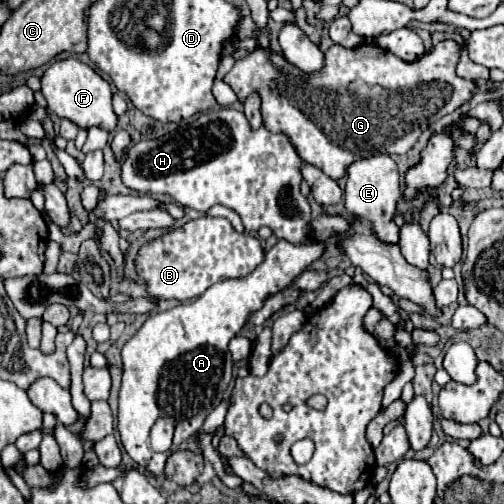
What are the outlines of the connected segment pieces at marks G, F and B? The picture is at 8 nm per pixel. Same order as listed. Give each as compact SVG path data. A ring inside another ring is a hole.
M456 40L438 42L430 52L422 54L414 62L404 62L392 52L382 50L374 42L360 44L356 48L334 44L324 52L322 70L300 72L300 68L292 66L280 52L256 48L242 60L236 60L232 70L224 76L224 82L236 92L240 102L244 102L252 94L258 94L262 100L260 112L264 118L264 126L276 134L284 132L306 164L312 164L328 174L332 180L338 180L356 160L376 154L406 154L434 120L438 122L446 114L456 112L472 100L472 96L478 92L478 84L472 80L462 80L456 74L460 54L462 46Z
M64 58L54 62L40 80L42 80L42 94L46 96L48 110L52 114L56 114L58 118L68 118L80 128L100 126L108 132L114 130L116 114L112 110L110 84L94 68L80 62L78 58Z
M198 218L186 222L184 228L170 228L170 232L150 244L146 244L136 262L142 282L148 284L148 292L158 300L176 298L180 302L198 298L212 284L226 278L244 278L264 260L260 242L252 236L238 234L224 218Z

